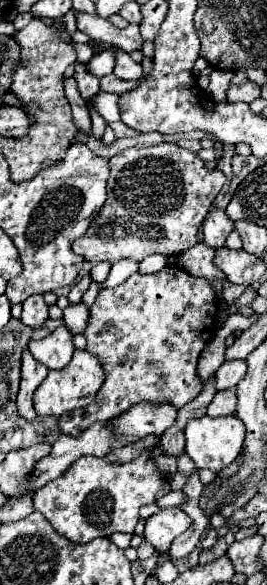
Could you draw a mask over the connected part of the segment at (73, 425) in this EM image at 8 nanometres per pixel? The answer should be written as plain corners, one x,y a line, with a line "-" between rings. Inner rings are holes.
175,265
165,267
151,275
135,273
119,287
101,289
97,301
89,309
89,323
85,327
85,337
87,337
87,349
93,355
97,355
105,371
105,381
91,405
87,405
85,409
63,413
59,417
59,431
63,435
77,437
81,431
89,429
95,421
99,423
113,421
139,403
149,403
153,407
171,403
177,409
181,409
183,405
193,401
203,389
201,379
197,375
197,359
203,347
215,335
217,329
215,317
217,317
217,299
213,287
205,279
193,277
191,273

